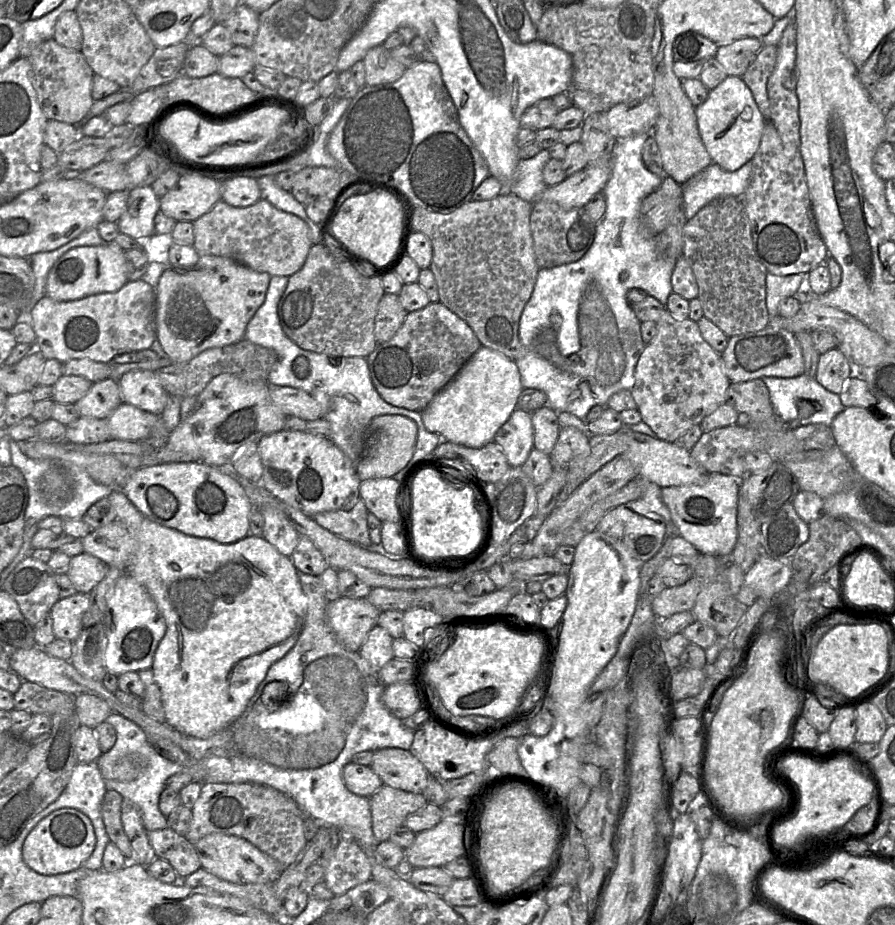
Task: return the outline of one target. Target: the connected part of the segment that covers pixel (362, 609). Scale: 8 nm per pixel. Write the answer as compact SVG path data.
M341 597L329 602L328 622L343 646L359 651L369 632L378 625L381 611L367 598Z

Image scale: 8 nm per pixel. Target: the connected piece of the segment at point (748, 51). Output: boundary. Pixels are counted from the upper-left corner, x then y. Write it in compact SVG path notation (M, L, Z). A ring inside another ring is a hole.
M746 37L719 46L714 61L728 76L741 77L755 60L764 44L761 39Z

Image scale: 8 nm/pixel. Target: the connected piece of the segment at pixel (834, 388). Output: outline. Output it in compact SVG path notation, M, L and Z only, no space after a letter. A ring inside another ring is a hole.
M835 347L821 354L815 379L830 392L839 394L854 373L850 361Z

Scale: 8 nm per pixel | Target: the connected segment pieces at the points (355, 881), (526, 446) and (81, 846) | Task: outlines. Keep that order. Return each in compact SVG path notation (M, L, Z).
M342 837L332 853L319 862L324 867L324 882L334 895L341 895L372 878L369 858L353 837Z
M517 408L493 441L503 449L510 467L521 467L534 447L532 412Z
M73 808L58 809L44 817L31 830L22 847L25 864L37 873L54 875L82 866L92 854L96 837L91 820Z

